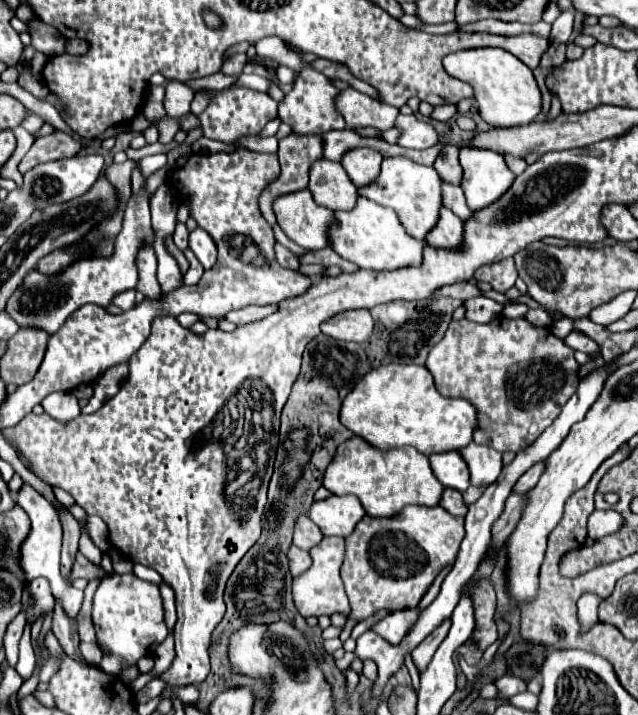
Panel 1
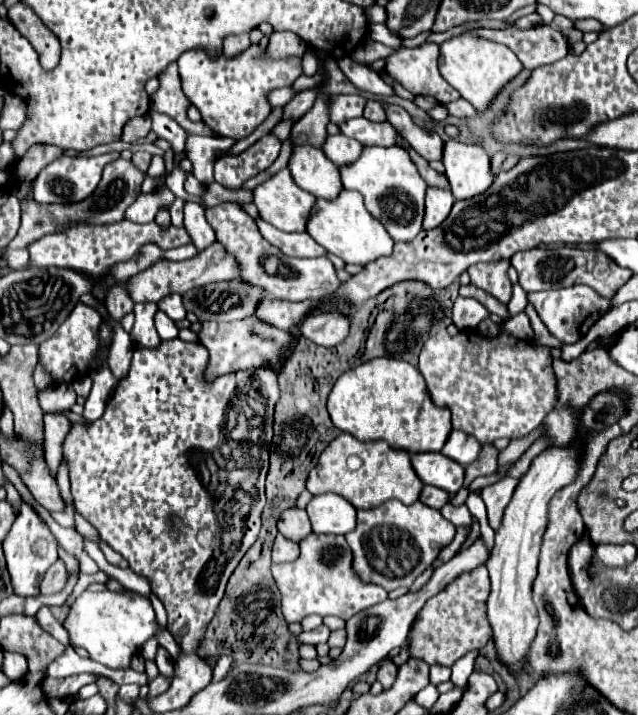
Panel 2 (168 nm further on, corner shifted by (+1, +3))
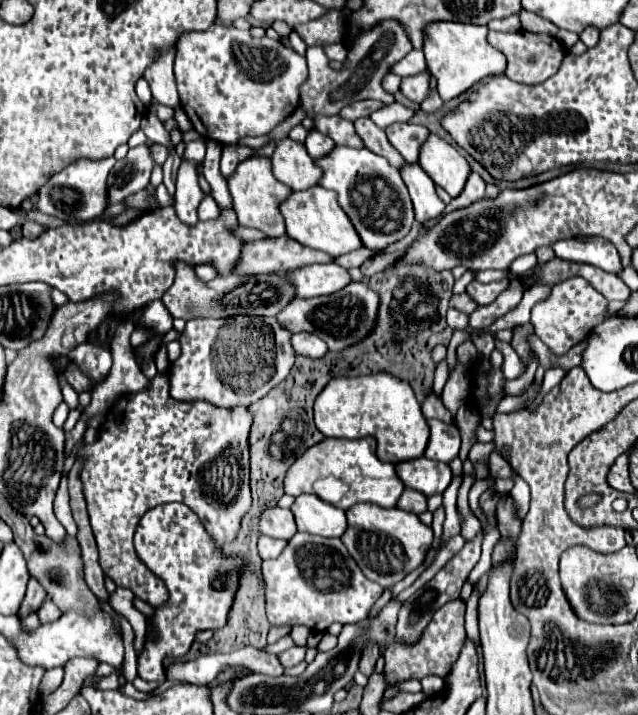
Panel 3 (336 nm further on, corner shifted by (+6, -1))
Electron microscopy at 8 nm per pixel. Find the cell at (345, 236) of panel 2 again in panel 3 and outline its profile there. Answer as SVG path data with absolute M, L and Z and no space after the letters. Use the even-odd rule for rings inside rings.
M314 187L314 189L306 189L306 191L294 191L282 205L280 211L284 215L286 221L286 233L296 239L298 243L324 251L330 257L338 257L338 255L346 255L352 253L356 249L362 249L364 243L360 239L360 235L356 233L354 225L350 223L348 215L342 211L340 203L338 203L338 195L334 191L328 191L324 187Z

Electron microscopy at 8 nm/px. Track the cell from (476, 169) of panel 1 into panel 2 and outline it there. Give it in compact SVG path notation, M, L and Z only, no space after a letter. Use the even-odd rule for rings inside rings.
M449 139L443 143L445 175L455 199L471 199L483 193L495 179L491 159L479 145Z

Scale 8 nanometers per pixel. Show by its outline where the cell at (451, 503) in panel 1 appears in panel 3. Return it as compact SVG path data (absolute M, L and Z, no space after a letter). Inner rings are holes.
M406 489L400 497L400 503L398 503L400 509L406 509L406 511L412 511L416 515L428 511L428 497L422 495L420 491L414 491L414 489Z

